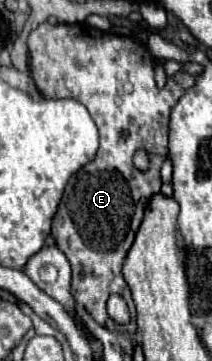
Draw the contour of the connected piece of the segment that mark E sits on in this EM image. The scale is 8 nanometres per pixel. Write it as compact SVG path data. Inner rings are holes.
M43 22L27 36L27 48L29 72L37 90L45 98L79 100L99 128L99 150L95 158L69 178L57 214L53 216L51 234L73 270L71 294L77 306L85 308L99 326L135 332L135 304L129 286L123 280L121 266L135 240L149 200L161 188L159 168L167 158L171 106L195 84L195 78L183 70L169 76L167 84L159 90L153 78L155 58L145 42L131 36L103 32L89 24L67 26ZM149 134L157 144L147 140ZM137 150L149 154L149 170L145 172L133 164L133 154ZM111 294L119 294L129 304L131 322L127 326L117 326L109 318L105 302Z

